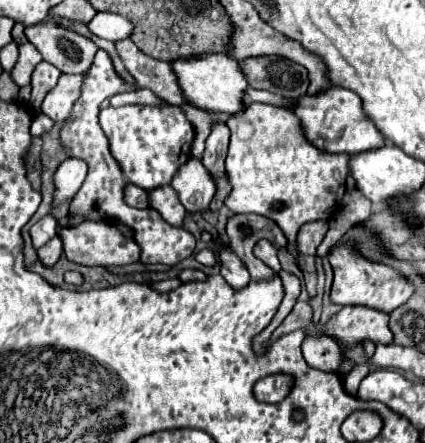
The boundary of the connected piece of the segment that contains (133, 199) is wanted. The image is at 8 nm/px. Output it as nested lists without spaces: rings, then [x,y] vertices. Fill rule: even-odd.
[[[127,183],[125,189],[123,189],[123,193],[125,193],[125,203],[127,203],[129,207],[141,207],[141,209],[143,209],[143,207],[149,207],[147,193],[145,193],[143,189]]]

